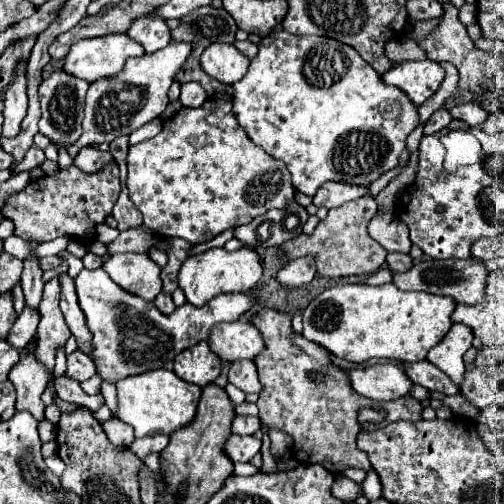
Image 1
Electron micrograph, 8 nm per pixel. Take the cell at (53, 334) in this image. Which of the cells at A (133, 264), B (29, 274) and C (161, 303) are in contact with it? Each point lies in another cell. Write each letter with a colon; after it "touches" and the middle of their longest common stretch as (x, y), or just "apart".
A: apart
B: touches (41, 296)
C: apart

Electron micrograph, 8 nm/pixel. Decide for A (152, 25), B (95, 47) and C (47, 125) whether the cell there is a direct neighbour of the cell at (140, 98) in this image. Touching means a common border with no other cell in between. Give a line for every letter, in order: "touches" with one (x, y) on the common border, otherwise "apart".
A: touches (157, 50)
B: touches (120, 71)
C: touches (83, 111)

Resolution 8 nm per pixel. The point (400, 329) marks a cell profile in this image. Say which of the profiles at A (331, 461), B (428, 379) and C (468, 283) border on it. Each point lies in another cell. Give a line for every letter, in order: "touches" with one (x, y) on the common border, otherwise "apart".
A: touches (315, 343)
B: touches (414, 361)
C: touches (424, 291)

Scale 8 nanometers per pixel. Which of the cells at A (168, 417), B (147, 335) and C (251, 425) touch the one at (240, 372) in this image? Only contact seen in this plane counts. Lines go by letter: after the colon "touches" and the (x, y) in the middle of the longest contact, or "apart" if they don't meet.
A: apart
B: apart
C: apart

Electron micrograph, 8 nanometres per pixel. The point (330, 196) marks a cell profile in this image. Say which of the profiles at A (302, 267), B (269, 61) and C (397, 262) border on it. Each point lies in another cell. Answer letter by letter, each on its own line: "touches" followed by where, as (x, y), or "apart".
A: apart
B: touches (340, 182)
C: apart

